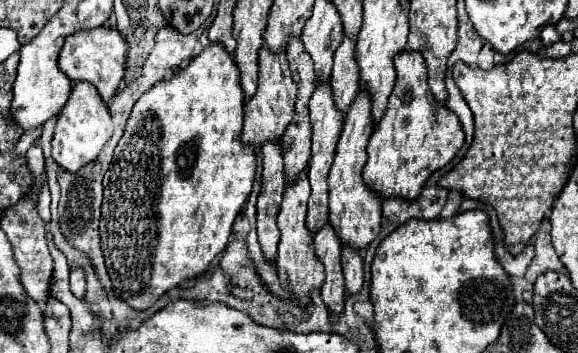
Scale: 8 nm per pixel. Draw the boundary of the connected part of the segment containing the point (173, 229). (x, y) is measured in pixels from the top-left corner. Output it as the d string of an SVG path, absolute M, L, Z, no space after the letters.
M209 44L177 76L155 84L145 92L127 120L111 168L103 178L101 248L113 292L133 310L153 306L167 290L183 280L197 278L225 250L231 226L241 212L255 178L255 148L241 144L243 90L233 56L221 44Z

